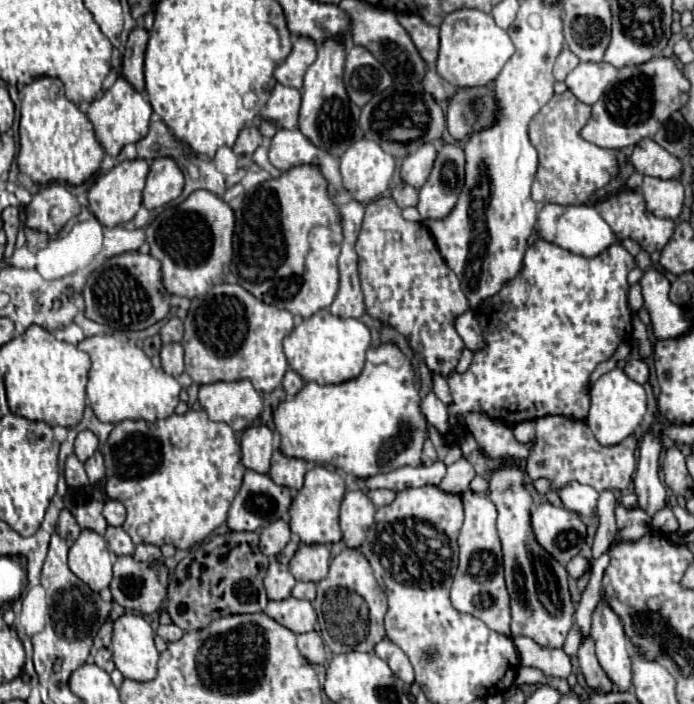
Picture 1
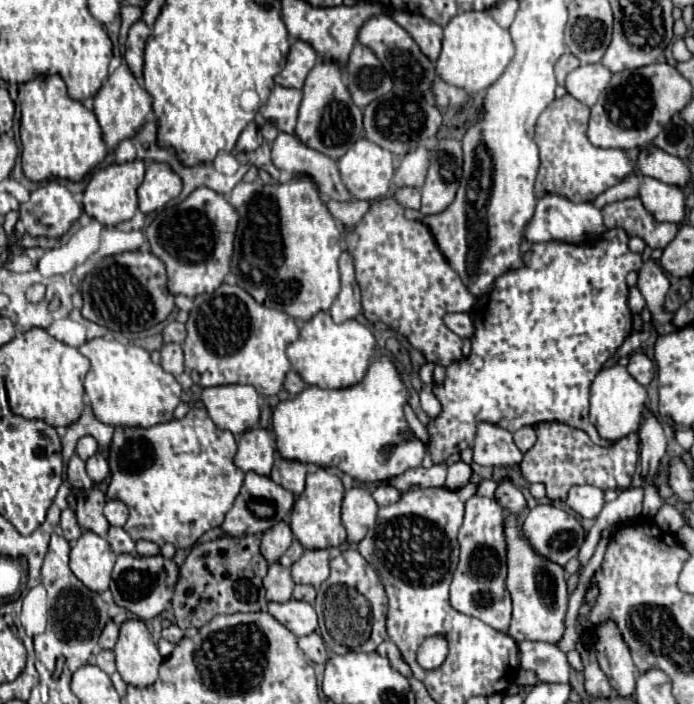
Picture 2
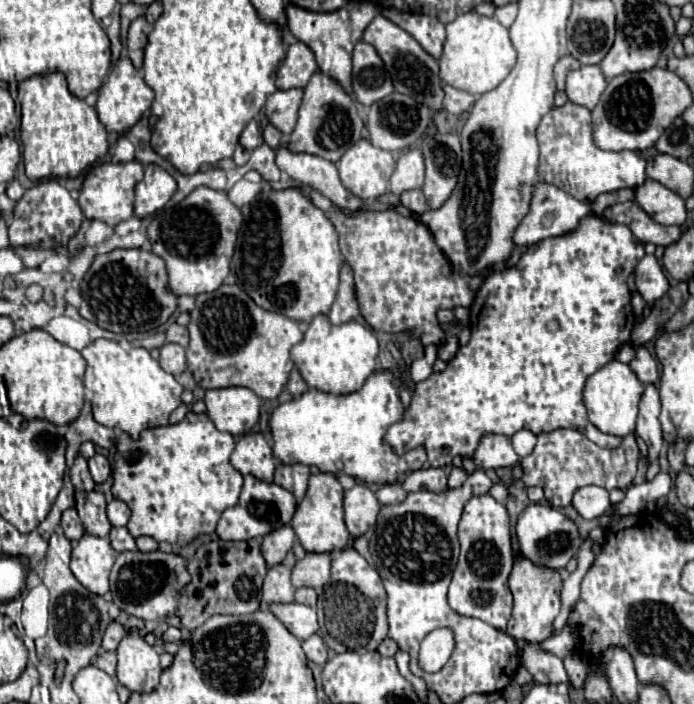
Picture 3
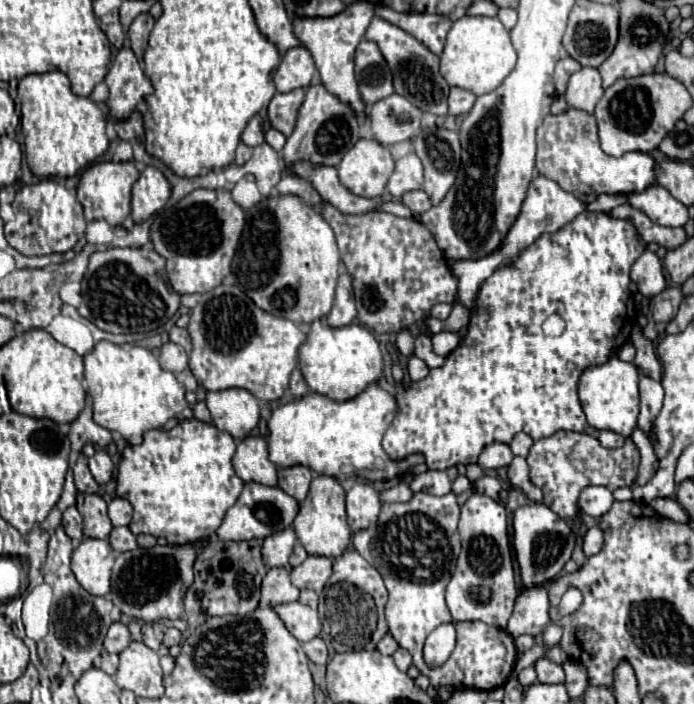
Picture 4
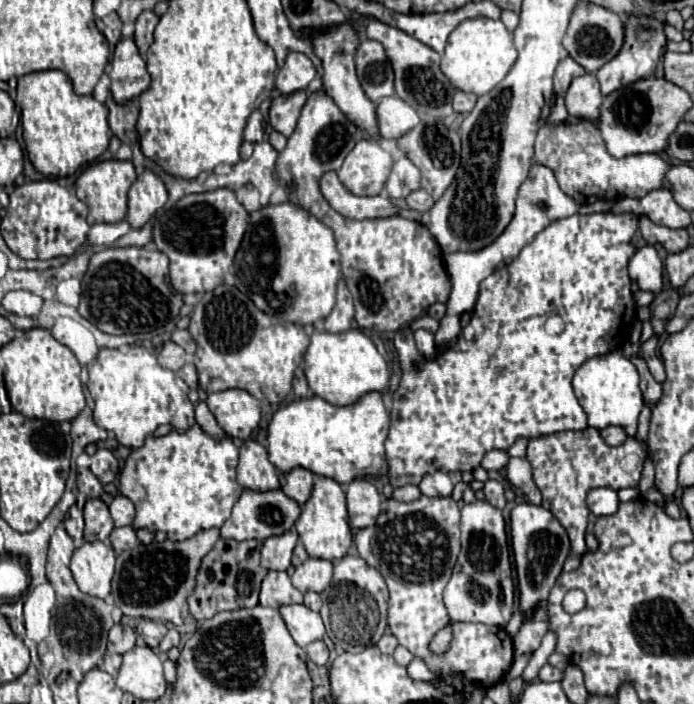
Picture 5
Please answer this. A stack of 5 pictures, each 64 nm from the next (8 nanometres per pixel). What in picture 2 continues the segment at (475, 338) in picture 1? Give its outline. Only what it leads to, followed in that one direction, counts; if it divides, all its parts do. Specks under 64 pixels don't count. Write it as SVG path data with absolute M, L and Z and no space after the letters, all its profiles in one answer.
M448 314L444 318L444 322L460 338L472 338L474 336L474 322L472 322L470 314Z

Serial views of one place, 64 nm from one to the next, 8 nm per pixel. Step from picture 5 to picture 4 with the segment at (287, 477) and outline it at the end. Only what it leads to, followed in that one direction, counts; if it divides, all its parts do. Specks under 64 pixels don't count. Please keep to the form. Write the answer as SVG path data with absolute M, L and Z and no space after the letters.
M290 466L290 468L278 468L278 486L294 496L298 502L302 502L308 494L312 482L312 470L306 466Z

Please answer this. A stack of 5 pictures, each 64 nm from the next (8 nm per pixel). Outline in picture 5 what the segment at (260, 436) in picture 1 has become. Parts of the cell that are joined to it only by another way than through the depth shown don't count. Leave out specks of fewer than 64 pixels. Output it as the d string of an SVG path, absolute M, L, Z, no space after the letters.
M246 440L240 446L240 460L236 472L238 472L238 484L242 488L252 488L252 490L280 488L278 470L268 460L266 448L256 440Z

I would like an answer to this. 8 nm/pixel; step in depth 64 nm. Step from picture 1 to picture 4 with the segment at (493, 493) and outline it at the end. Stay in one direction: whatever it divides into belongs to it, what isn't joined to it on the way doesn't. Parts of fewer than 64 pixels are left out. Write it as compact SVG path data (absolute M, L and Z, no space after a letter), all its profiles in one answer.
M548 582L532 588L522 588L516 598L514 612L510 616L506 632L514 638L528 634L540 636L550 622L550 598L548 598Z

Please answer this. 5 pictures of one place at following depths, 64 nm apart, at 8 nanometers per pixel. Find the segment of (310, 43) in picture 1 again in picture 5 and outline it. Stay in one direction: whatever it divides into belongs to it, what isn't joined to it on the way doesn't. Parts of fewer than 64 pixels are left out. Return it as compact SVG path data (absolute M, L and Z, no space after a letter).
M290 52L286 56L284 66L276 74L276 90L280 94L306 90L314 76L316 76L316 68L312 60L302 52Z

